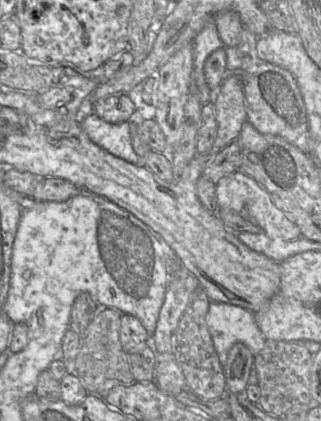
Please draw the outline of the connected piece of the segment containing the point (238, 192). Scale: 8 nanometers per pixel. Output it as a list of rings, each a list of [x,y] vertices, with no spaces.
[[[241,170],[235,171],[218,182],[216,185],[216,198],[218,208],[231,209],[237,213],[240,213],[243,209],[247,209],[257,220],[257,226],[271,238],[282,238],[293,241],[302,236],[299,227],[273,203],[268,192]]]

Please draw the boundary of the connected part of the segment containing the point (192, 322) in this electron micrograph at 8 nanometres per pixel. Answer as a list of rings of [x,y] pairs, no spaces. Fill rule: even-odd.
[[[203,288],[186,309],[173,335],[173,355],[185,376],[188,389],[195,395],[206,399],[219,399],[227,393],[224,368],[220,363],[212,336],[207,326],[207,314],[211,300]]]

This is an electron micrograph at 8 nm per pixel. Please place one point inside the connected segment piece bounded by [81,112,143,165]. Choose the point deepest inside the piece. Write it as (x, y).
(115, 138)

